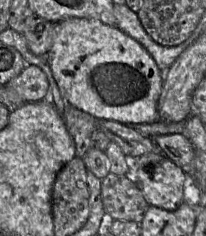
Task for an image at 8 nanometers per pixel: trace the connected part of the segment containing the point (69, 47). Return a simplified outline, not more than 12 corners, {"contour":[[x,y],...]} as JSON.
{"contour":[[95,19],[54,23],[65,101],[124,125],[160,120],[164,73]]}

